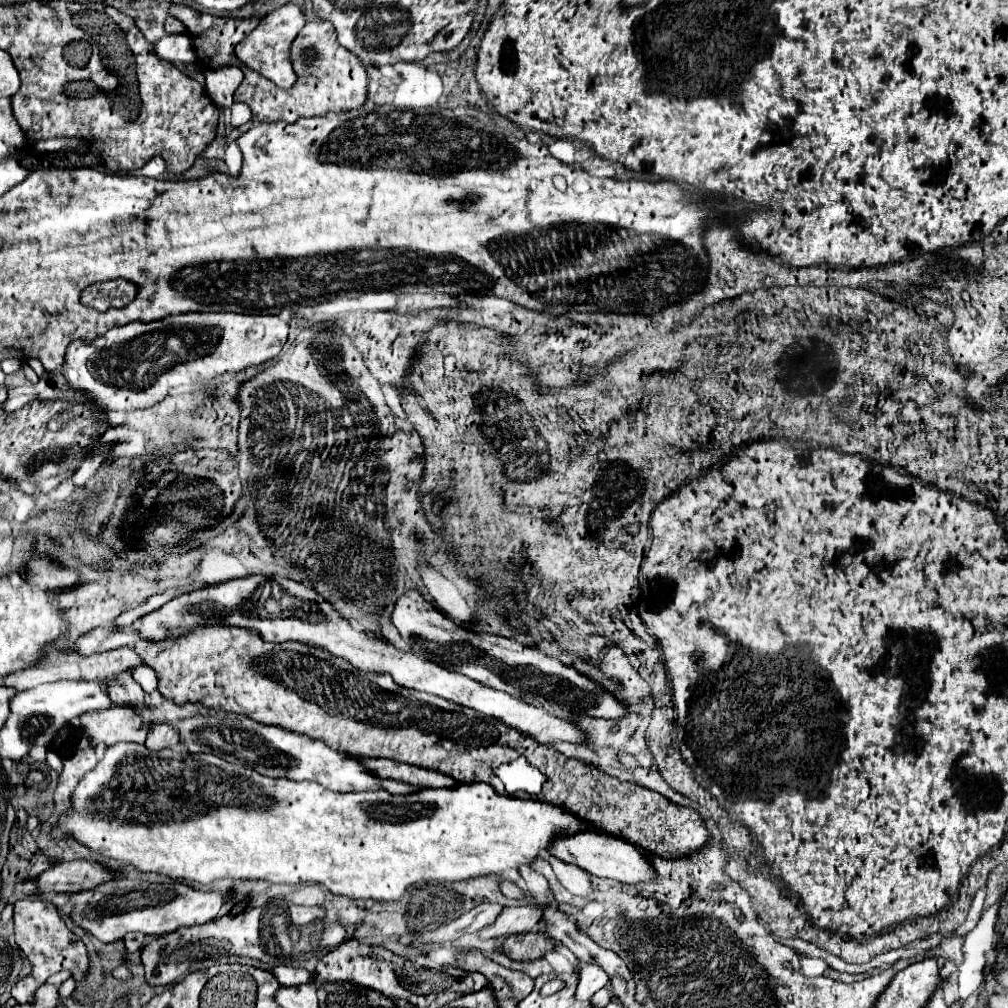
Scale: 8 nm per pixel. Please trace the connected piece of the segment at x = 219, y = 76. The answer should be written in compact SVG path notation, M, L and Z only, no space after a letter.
M223 66L205 72L207 94L219 108L231 108L233 94L241 84L241 80L243 80L243 72L235 66Z

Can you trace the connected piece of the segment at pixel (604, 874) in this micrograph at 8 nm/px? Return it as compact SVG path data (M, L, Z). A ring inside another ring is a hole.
M585 830L575 836L571 834L571 838L555 838L555 842L551 842L549 854L563 862L569 862L587 870L589 874L595 874L601 878L613 878L623 884L651 882L655 878L655 870L651 862L637 848L633 848L629 842L623 842L623 838L615 838L611 834L603 834L597 830Z

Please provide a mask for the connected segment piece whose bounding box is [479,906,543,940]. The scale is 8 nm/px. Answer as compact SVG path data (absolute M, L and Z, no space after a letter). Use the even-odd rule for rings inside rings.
M513 906L513 908L503 908L499 918L483 930L479 930L479 938L489 940L489 938L505 938L511 934L519 932L529 932L537 920L541 918L543 910L535 906Z

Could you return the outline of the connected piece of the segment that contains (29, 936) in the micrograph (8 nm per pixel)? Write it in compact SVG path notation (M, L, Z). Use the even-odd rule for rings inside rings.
M29 898L15 902L15 942L33 968L31 974L27 974L11 988L11 996L19 1000L19 1004L31 1004L35 1000L35 990L51 974L57 974L61 970L71 970L73 980L81 982L89 972L89 952L85 944L65 926L57 908L51 902L29 900Z

